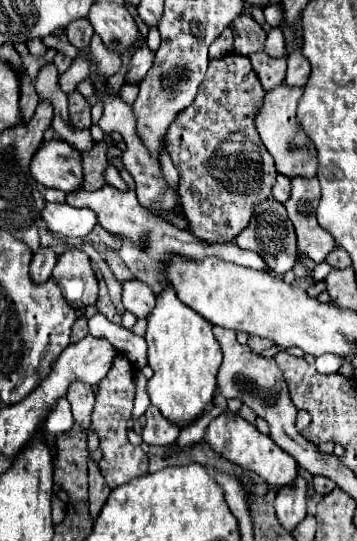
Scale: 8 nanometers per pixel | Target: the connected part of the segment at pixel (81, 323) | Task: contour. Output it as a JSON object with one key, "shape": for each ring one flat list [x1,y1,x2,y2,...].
{"shape":[[79,316,71,328,71,342,79,342,81,338,87,336,87,318]]}

